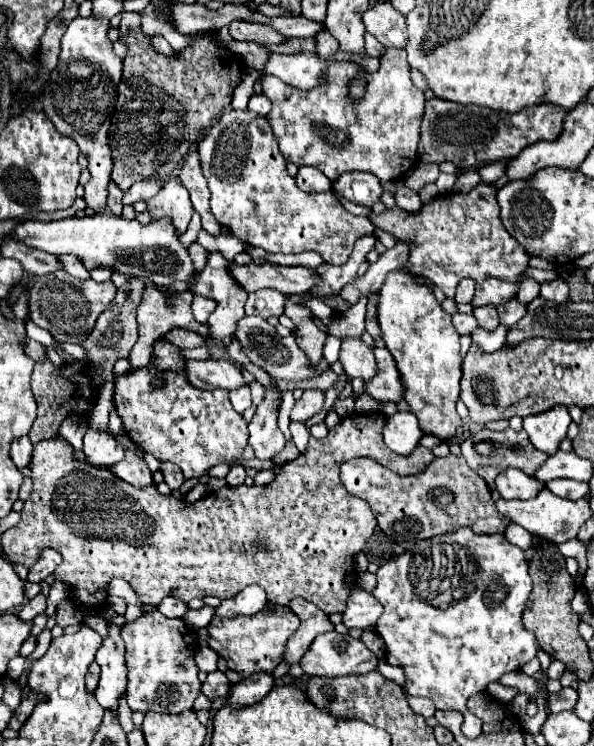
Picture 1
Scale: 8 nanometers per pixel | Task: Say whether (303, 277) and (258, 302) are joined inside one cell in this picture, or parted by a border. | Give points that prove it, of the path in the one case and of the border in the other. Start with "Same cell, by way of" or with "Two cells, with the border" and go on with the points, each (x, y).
Two cells, with the border (249, 293), (254, 293), (258, 290), (263, 289), (272, 289), (278, 290), (279, 293), (285, 294), (286, 296)

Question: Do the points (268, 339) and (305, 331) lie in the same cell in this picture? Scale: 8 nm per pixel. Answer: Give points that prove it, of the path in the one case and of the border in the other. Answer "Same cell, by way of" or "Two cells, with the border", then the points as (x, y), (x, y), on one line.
Two cells, with the border (292, 336), (295, 337), (300, 350), (306, 353), (311, 363), (317, 364), (319, 359), (323, 358)

